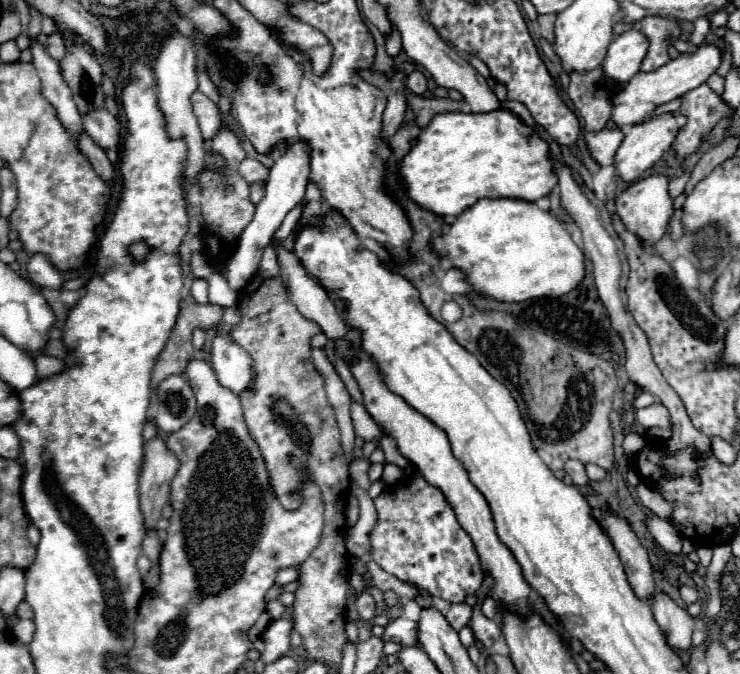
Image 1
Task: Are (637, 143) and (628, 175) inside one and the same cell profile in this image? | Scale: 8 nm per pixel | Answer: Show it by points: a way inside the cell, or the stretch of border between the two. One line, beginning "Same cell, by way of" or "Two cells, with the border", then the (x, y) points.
Same cell, by way of (631, 159)

